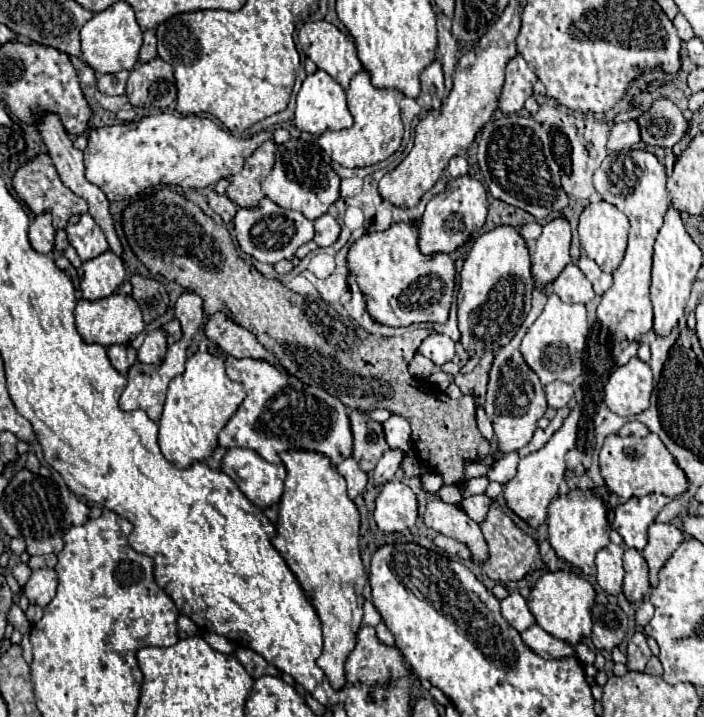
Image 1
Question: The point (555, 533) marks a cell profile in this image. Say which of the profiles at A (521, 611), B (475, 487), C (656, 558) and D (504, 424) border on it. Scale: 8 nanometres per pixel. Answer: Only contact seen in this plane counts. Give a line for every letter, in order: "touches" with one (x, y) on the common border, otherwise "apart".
A: apart
B: apart
C: apart
D: apart

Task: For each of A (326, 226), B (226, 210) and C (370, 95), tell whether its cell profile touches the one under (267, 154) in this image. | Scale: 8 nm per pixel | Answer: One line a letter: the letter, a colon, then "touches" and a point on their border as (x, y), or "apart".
A: apart
B: touches (231, 200)
C: apart

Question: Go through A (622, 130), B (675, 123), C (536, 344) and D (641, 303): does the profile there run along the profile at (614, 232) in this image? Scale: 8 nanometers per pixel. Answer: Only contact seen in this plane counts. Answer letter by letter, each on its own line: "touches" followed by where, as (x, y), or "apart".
A: apart
B: apart
C: apart
D: touches (628, 230)

